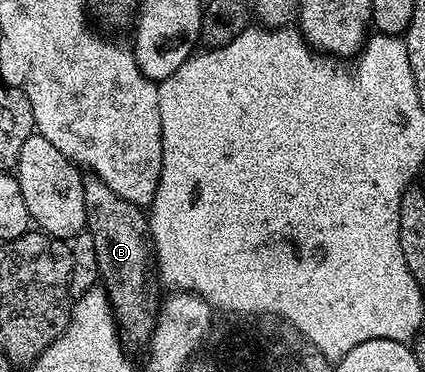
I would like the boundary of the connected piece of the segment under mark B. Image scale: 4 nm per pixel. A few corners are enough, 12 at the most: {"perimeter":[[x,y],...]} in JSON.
{"perimeter":[[83,182],[85,230],[126,343],[148,343],[159,297],[142,207]]}

